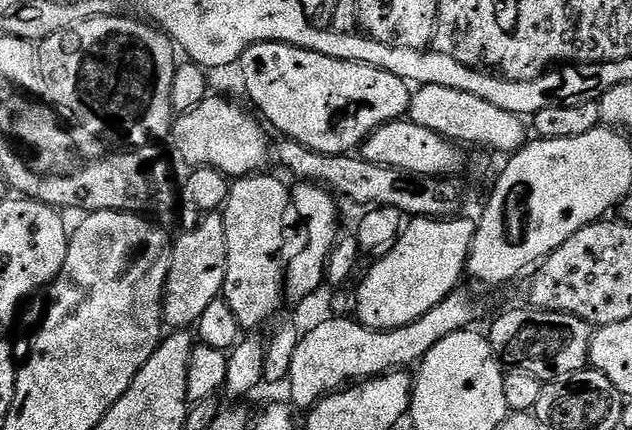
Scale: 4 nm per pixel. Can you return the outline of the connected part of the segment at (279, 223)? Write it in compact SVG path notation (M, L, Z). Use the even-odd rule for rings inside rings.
M257 172L244 178L235 179L228 190L228 198L222 207L223 223L226 226L228 246L228 268L222 296L230 304L241 329L256 328L268 321L284 302L284 269L278 254L286 242L286 224L291 205L289 187L266 172Z

